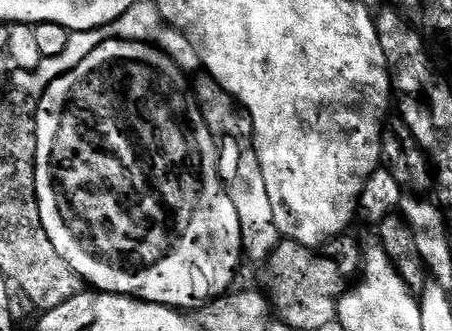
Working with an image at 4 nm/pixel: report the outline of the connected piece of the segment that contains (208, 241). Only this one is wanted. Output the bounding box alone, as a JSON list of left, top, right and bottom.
[36,40,242,310]

